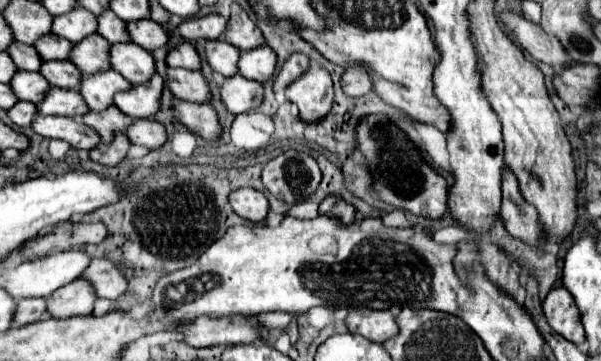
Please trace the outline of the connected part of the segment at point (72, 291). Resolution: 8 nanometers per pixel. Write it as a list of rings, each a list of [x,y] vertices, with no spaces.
[[[79,278],[49,296],[53,318],[71,318],[71,316],[89,316],[93,312],[93,304],[97,300],[97,292],[91,282]]]

